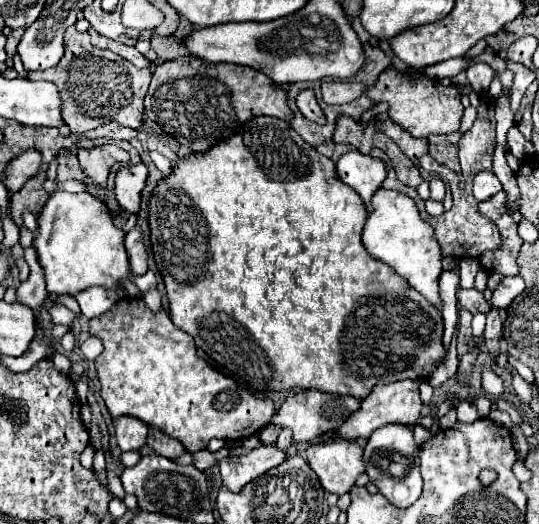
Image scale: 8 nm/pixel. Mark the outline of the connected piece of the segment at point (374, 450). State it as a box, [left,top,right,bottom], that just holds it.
[364,424,422,508]

